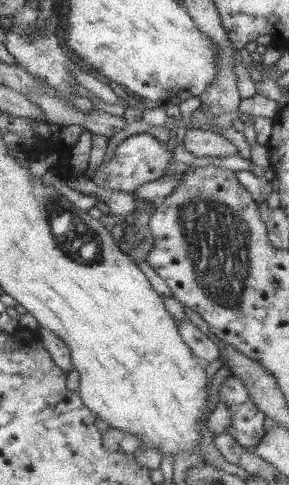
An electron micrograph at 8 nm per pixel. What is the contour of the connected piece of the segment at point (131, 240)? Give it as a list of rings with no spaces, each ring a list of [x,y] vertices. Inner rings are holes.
[[[138,199],[133,212],[135,214],[133,223],[126,222],[122,242],[119,243],[119,246],[138,264],[148,262],[149,254],[156,245],[150,223],[157,209],[155,201]]]

